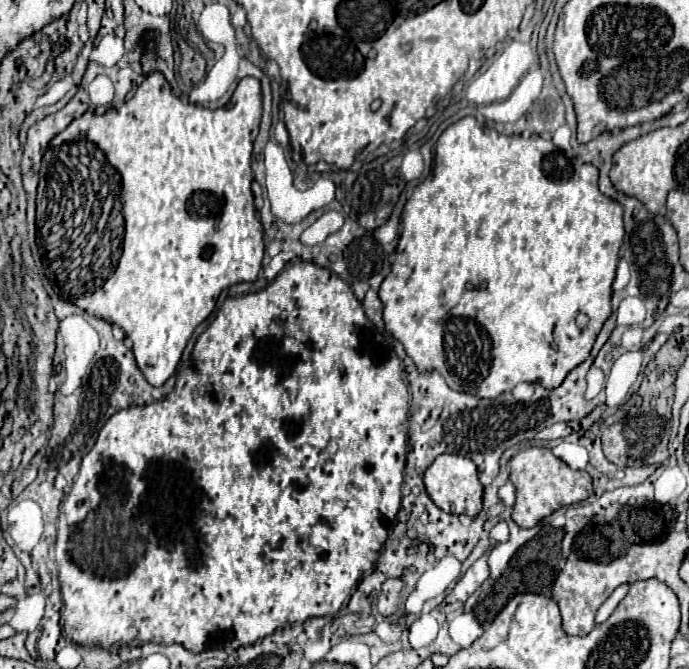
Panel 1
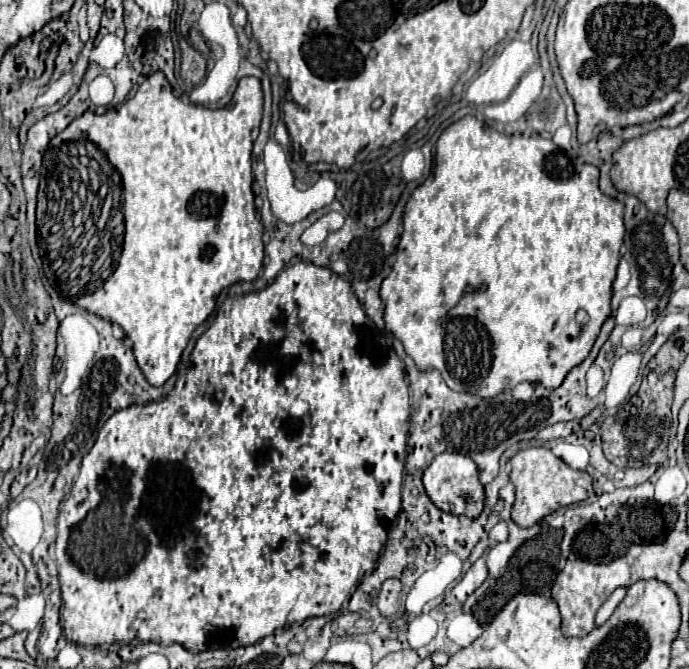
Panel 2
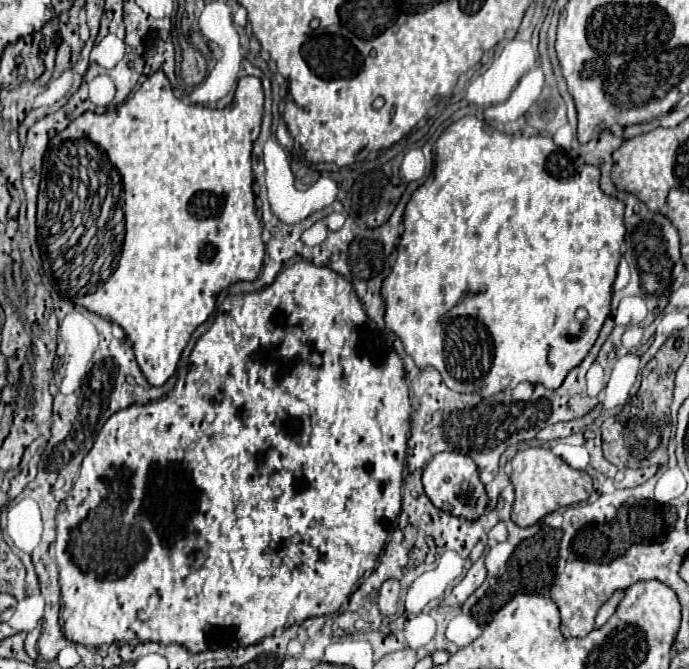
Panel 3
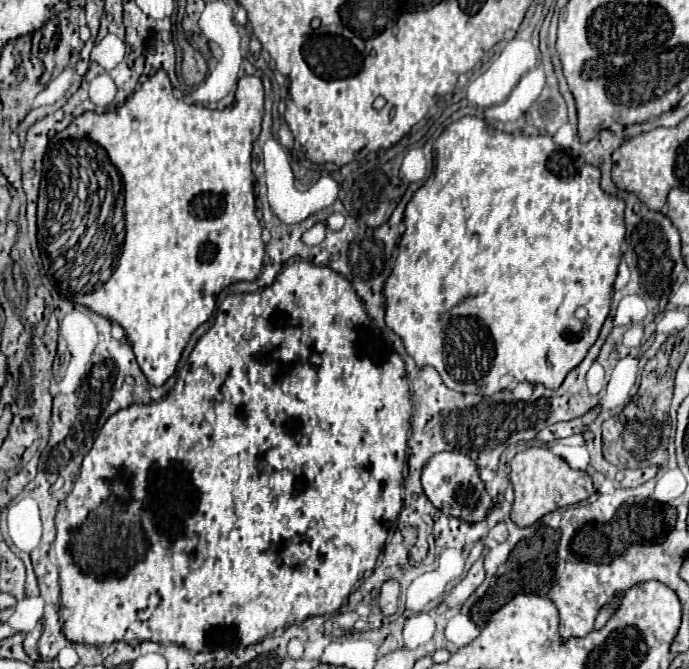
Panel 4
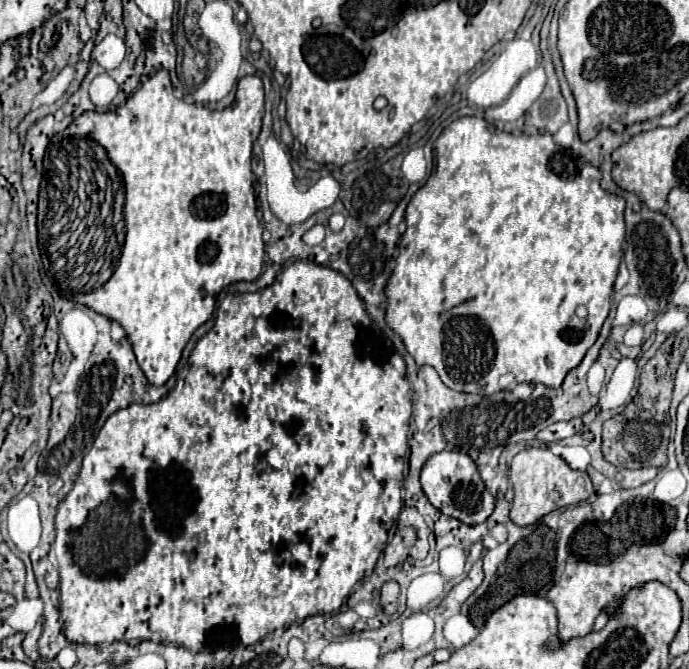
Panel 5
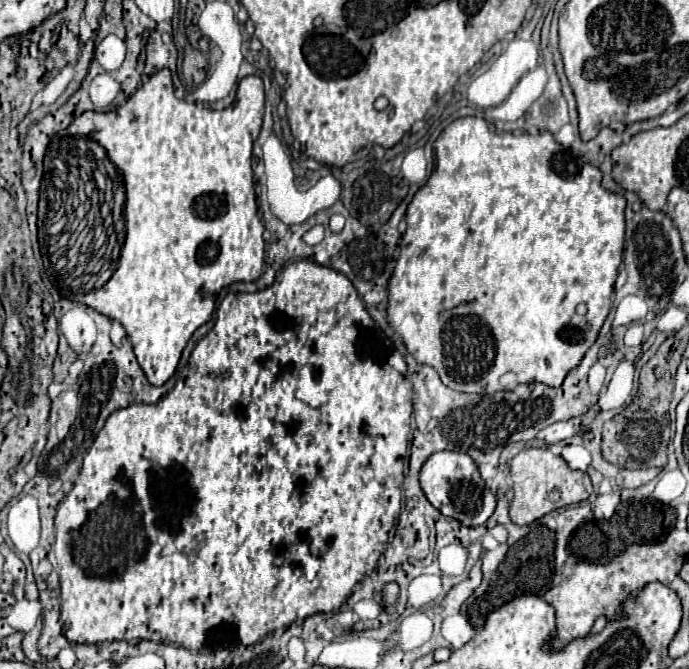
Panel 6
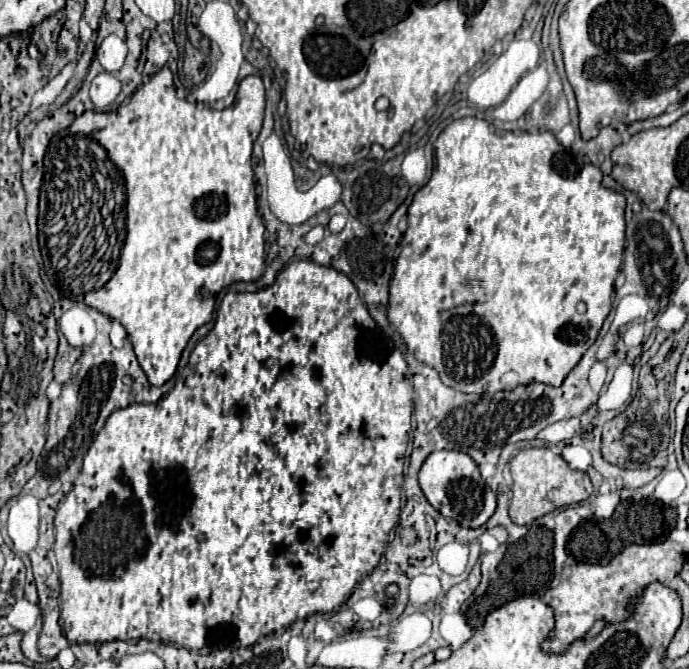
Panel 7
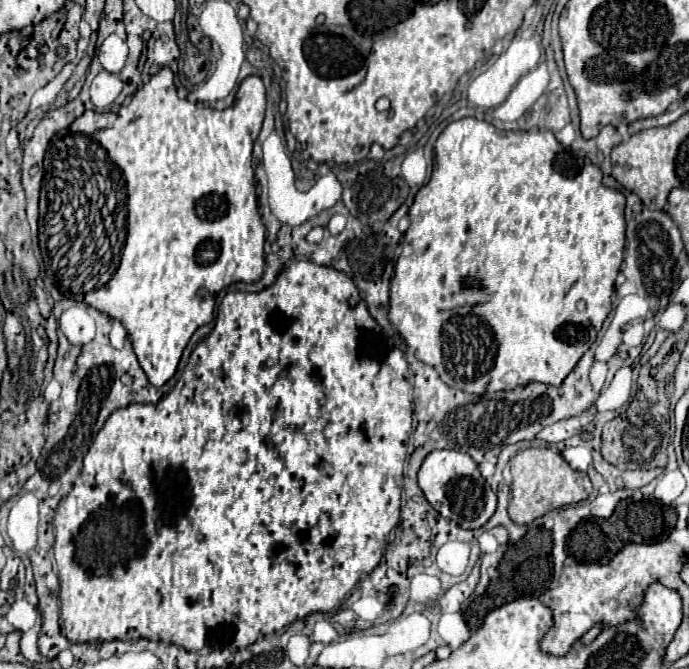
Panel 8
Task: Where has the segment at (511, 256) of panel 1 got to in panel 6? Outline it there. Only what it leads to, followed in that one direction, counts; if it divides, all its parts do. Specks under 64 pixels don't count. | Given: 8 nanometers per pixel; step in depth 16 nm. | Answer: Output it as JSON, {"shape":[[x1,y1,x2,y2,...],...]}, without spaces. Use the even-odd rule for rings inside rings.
{"shape":[[468,116,468,118,458,118,452,124,448,124,442,134,438,136,438,140,434,142,434,152,436,156,434,170,432,176,429,177,428,182,414,194,408,212,406,212,406,220,408,220,408,230,402,236,400,242,400,256,396,260,396,268,394,274,390,278,388,284,388,322,390,326,402,336,408,352,420,362,420,364,428,364,432,368,436,368,436,372,440,374,440,380,450,386,452,390,460,390,460,392,474,392,474,394,492,394,498,390,514,390,518,384,530,384,530,382,542,382,548,386,558,388,566,374,578,366,578,362,582,360,582,356,586,354,586,350,596,342,596,336,612,308,612,292,614,292,614,280,618,276,618,268,622,264,622,252,624,252,624,208,626,208,626,200,624,196,616,194,616,192,608,192,606,188,602,188,602,172,597,167,588,162,584,162,580,156,574,156,570,150,566,150,564,146,560,146,554,136,550,132,538,132,538,134,528,134,528,132,504,132,504,130,496,130,492,124,488,124,484,118,476,118,476,116],[578,304,586,304,586,314,580,316,576,312]]}

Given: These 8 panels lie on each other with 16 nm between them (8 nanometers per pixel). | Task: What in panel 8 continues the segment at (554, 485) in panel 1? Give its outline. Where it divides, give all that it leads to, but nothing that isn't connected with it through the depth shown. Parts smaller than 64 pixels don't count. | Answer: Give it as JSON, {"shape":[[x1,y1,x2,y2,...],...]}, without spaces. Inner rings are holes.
{"shape":[[526,448,518,452,510,460,512,470,512,498,508,506,508,514,516,524,530,524,532,520,544,516,550,510,578,504,586,500,592,492,592,484,586,472,572,470,562,454,554,452,552,448]]}

